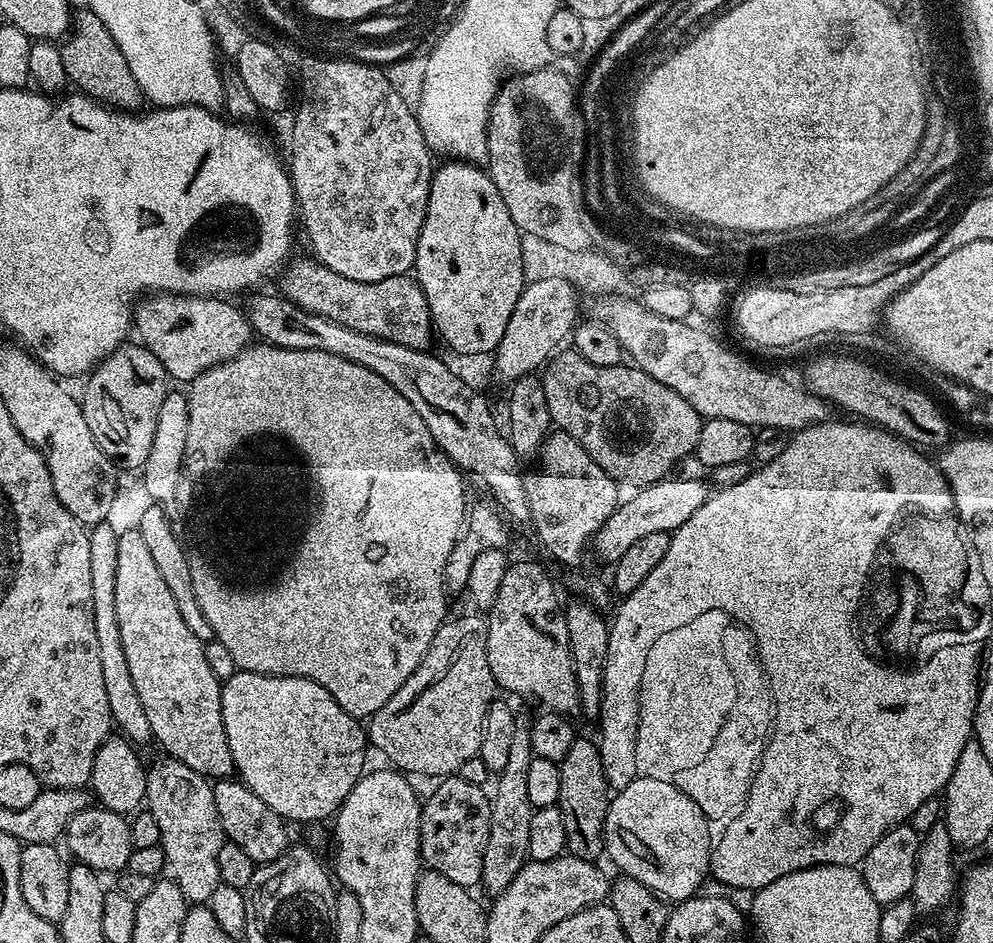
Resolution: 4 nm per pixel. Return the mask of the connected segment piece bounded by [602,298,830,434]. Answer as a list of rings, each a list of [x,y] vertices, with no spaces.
[[[612,298],[604,308],[603,323],[618,338],[621,348],[630,357],[631,363],[641,368],[650,378],[662,382],[662,386],[670,386],[674,394],[682,394],[686,402],[690,402],[692,409],[701,418],[730,418],[730,422],[742,422],[753,430],[758,428],[780,428],[783,432],[795,434],[802,428],[812,424],[823,424],[830,416],[830,405],[827,400],[809,392],[807,387],[791,384],[756,364],[751,364],[747,355],[739,356],[736,352],[727,352],[714,337],[711,331],[690,330],[690,326],[683,320],[658,318],[650,310],[646,310],[643,303],[634,298]]]

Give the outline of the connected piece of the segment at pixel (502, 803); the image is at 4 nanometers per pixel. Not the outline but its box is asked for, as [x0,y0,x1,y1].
[480,726,534,894]

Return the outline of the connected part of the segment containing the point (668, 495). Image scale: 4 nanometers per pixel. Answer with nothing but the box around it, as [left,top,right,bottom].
[590,476,710,566]

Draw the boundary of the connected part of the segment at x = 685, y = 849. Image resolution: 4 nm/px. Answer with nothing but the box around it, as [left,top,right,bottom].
[604,776,714,902]

